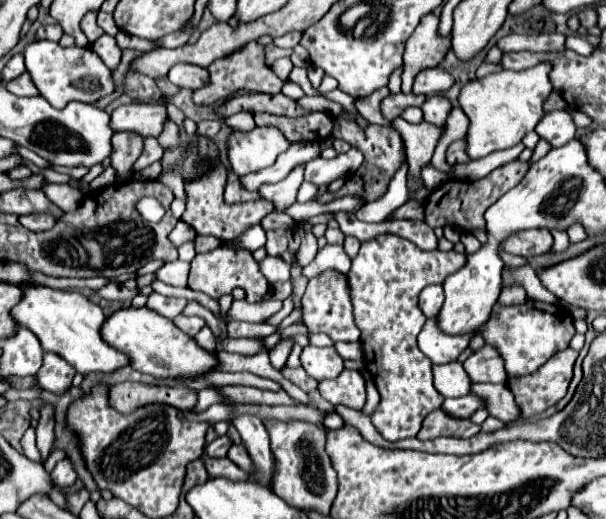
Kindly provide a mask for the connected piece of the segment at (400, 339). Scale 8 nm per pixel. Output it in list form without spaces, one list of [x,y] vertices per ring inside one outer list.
[[[380,234],[364,242],[352,260],[348,284],[354,322],[362,330],[364,366],[380,392],[380,404],[372,414],[372,424],[388,442],[416,436],[422,420],[444,402],[444,396],[432,384],[432,362],[420,354],[416,342],[427,320],[418,306],[418,298],[422,288],[442,284],[464,264],[466,254],[426,252],[396,234]]]

